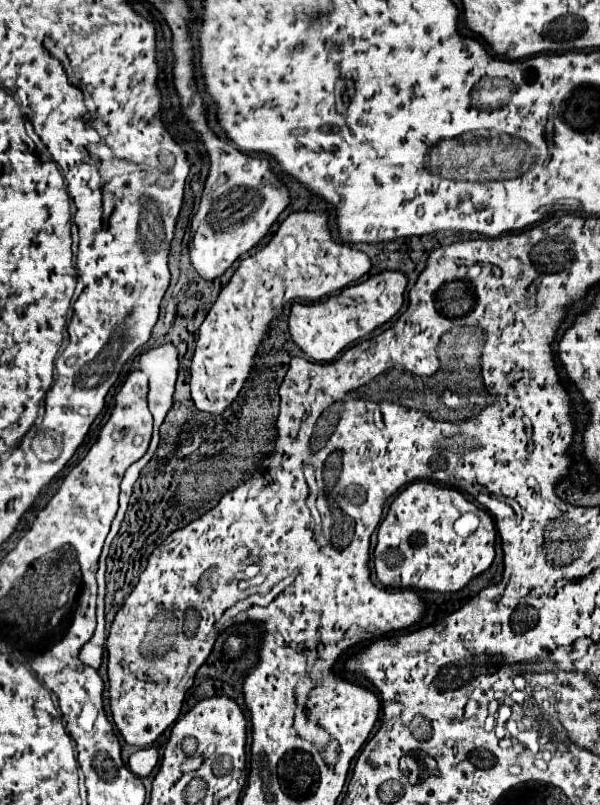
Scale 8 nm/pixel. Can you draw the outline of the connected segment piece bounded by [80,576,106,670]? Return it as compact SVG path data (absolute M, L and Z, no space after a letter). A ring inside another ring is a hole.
M100 576L100 586L98 586L98 626L96 626L96 632L94 632L94 638L82 648L80 652L80 660L86 664L86 666L92 666L92 668L100 668L102 664L102 654L104 654L104 642L106 642L106 630L104 630L104 592L106 592L106 586L104 586L104 580Z

